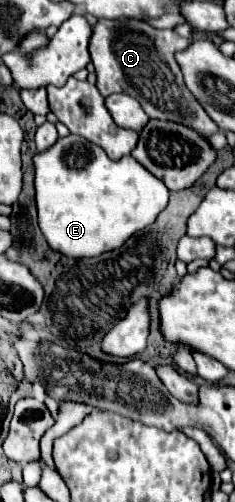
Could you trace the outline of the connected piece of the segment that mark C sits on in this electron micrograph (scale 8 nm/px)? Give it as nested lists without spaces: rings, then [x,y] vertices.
[[[97,20],[89,40],[89,54],[97,74],[97,90],[105,98],[125,92],[141,104],[149,118],[189,124],[189,128],[209,138],[219,128],[209,120],[207,112],[197,104],[197,98],[191,96],[189,88],[185,88],[181,68],[175,60],[175,52],[185,50],[189,44],[191,42],[181,38],[175,30],[157,30],[143,20]]]

